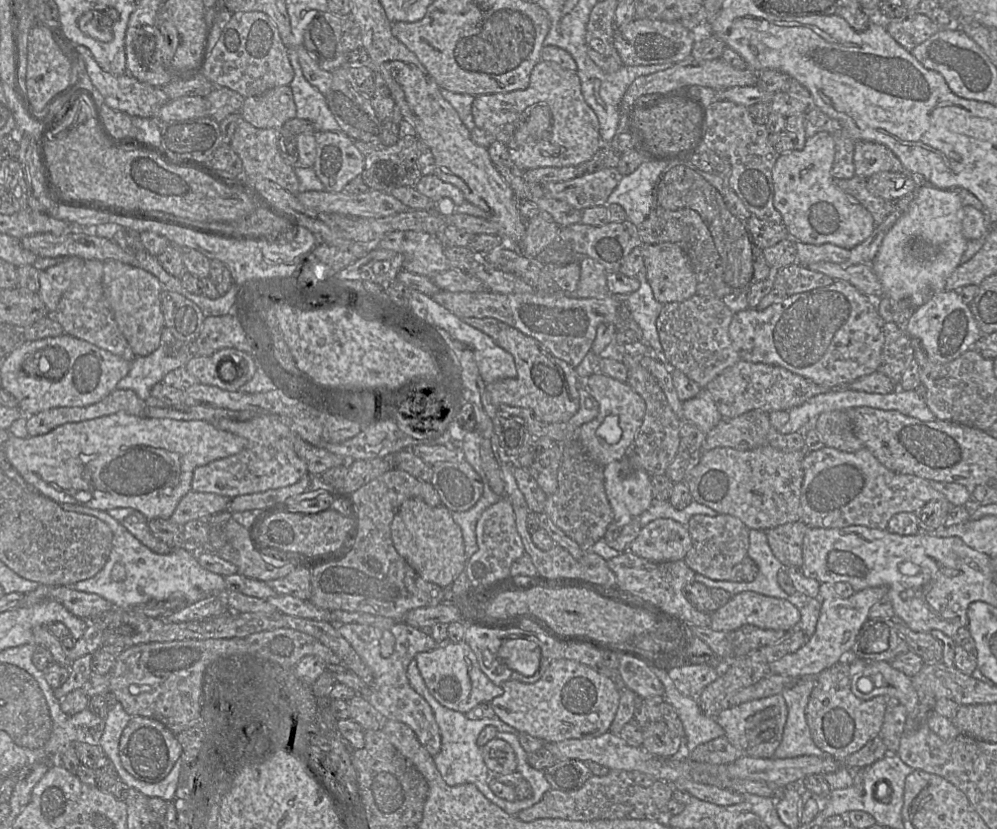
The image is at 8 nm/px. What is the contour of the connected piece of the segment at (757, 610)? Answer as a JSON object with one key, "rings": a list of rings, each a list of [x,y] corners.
{"rings":[[[743,591],[732,596],[729,601],[711,614],[710,628],[714,631],[730,632],[743,625],[753,625],[761,629],[790,631],[797,628],[800,611],[787,599],[765,596],[753,591]]]}

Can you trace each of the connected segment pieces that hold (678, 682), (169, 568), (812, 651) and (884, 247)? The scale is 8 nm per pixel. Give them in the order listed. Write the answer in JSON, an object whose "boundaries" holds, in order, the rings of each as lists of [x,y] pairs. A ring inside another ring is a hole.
{"boundaries":[[[[686,662],[672,667],[669,677],[677,690],[686,697],[697,698],[700,692],[718,678],[714,667],[706,663]]],[[[59,504],[63,510],[88,514],[105,522],[113,532],[112,549],[104,567],[92,578],[81,580],[72,587],[75,590],[95,593],[110,601],[115,608],[131,609],[133,606],[150,600],[185,599],[189,604],[210,595],[218,595],[226,589],[224,576],[204,569],[197,560],[197,553],[184,548],[172,548],[168,554],[158,554],[142,544],[119,521],[105,510],[89,508],[78,504]],[[115,563],[124,565],[126,577],[123,581],[114,581],[111,570]]],[[[886,586],[865,588],[849,598],[831,596],[823,600],[813,635],[793,653],[770,664],[770,673],[791,678],[816,676],[823,670],[850,655],[851,648],[863,623],[869,618],[870,608],[888,593]]],[[[920,184],[913,192],[913,200],[884,236],[871,265],[882,284],[884,297],[909,301],[917,309],[946,290],[948,277],[962,263],[968,240],[963,236],[960,219],[964,204],[956,191]],[[915,240],[931,245],[935,255],[928,260],[912,256],[910,246]]]]}

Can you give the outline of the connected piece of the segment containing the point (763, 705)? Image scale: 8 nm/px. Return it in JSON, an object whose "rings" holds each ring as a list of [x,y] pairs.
{"rings":[[[776,694],[725,709],[716,717],[716,722],[724,729],[728,741],[743,755],[769,759],[774,757],[781,743],[787,716],[786,702],[781,694]]]}

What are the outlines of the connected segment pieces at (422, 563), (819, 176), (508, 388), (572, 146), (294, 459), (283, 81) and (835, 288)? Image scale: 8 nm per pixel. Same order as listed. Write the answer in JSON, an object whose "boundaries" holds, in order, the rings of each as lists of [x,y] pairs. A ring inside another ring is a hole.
{"boundaries":[[[[421,498],[405,500],[391,522],[390,531],[396,551],[425,581],[444,588],[465,570],[467,560],[462,531],[443,504],[432,507]]],[[[819,132],[808,137],[801,150],[793,149],[790,152],[780,154],[772,168],[773,203],[782,216],[783,224],[787,228],[789,236],[795,241],[813,245],[829,243],[851,249],[872,234],[874,220],[866,208],[835,185],[832,176],[834,156],[834,139],[827,132]]],[[[463,318],[468,325],[490,336],[493,341],[509,352],[515,362],[517,375],[495,381],[485,386],[494,407],[501,404],[527,408],[541,421],[548,423],[568,422],[579,408],[578,375],[575,368],[555,358],[536,339],[494,318]]],[[[540,60],[532,69],[529,85],[524,90],[483,94],[472,103],[476,127],[485,130],[507,148],[512,166],[517,171],[541,167],[579,166],[589,161],[602,145],[600,123],[596,113],[586,103],[581,82],[575,71],[563,69],[555,62]]],[[[255,415],[246,421],[221,418],[212,423],[221,430],[245,438],[246,446],[234,455],[195,468],[191,483],[192,491],[234,498],[292,485],[308,473],[306,463],[294,451],[294,432],[278,416]]],[[[260,11],[232,14],[205,62],[203,74],[215,86],[227,87],[244,98],[289,85],[294,76],[276,25]]],[[[846,281],[787,296],[782,302],[759,311],[747,308],[735,313],[729,335],[740,359],[783,367],[820,386],[847,387],[860,377],[876,372],[882,361],[885,324],[876,309],[876,300]]]]}

